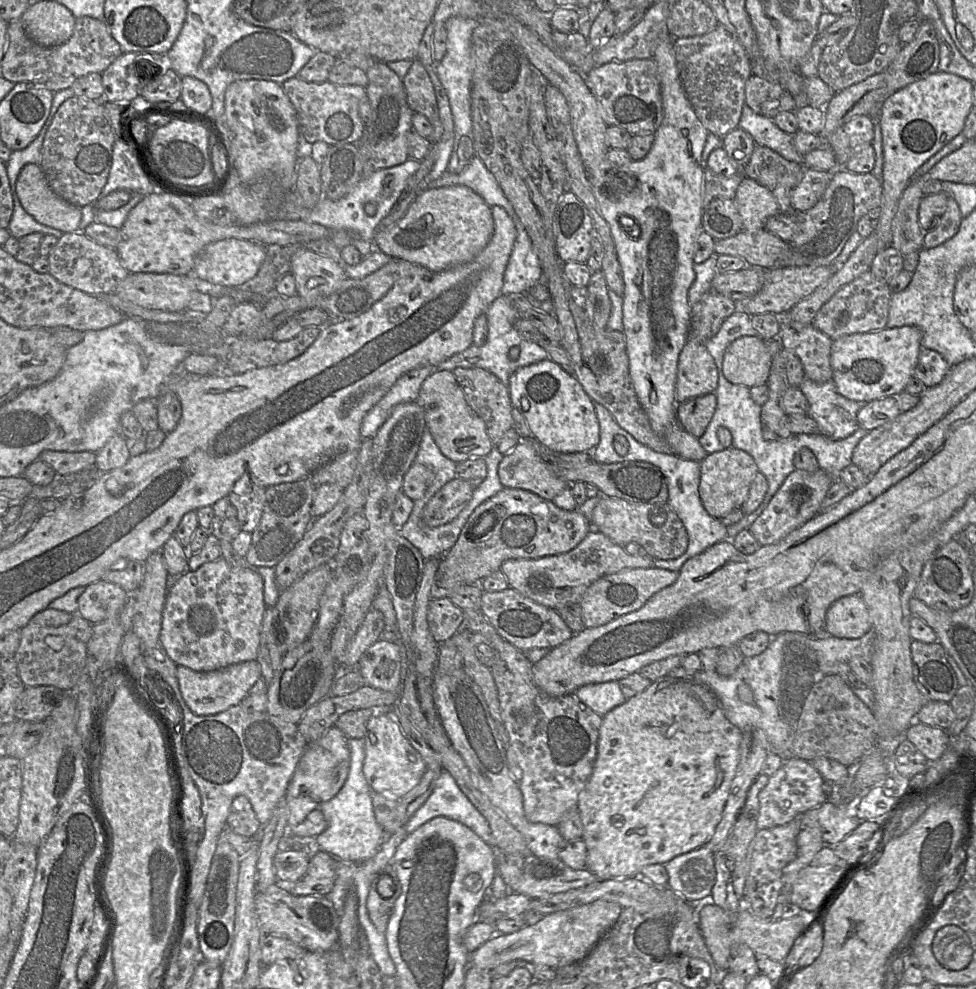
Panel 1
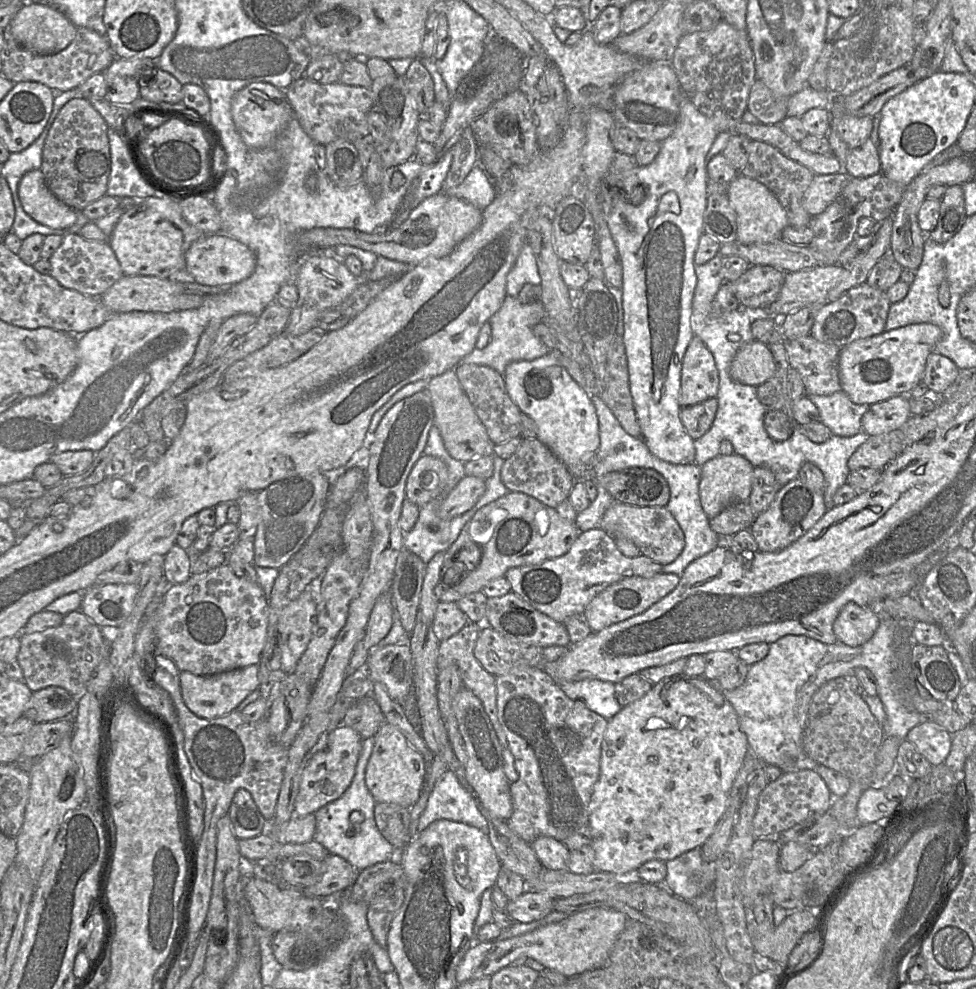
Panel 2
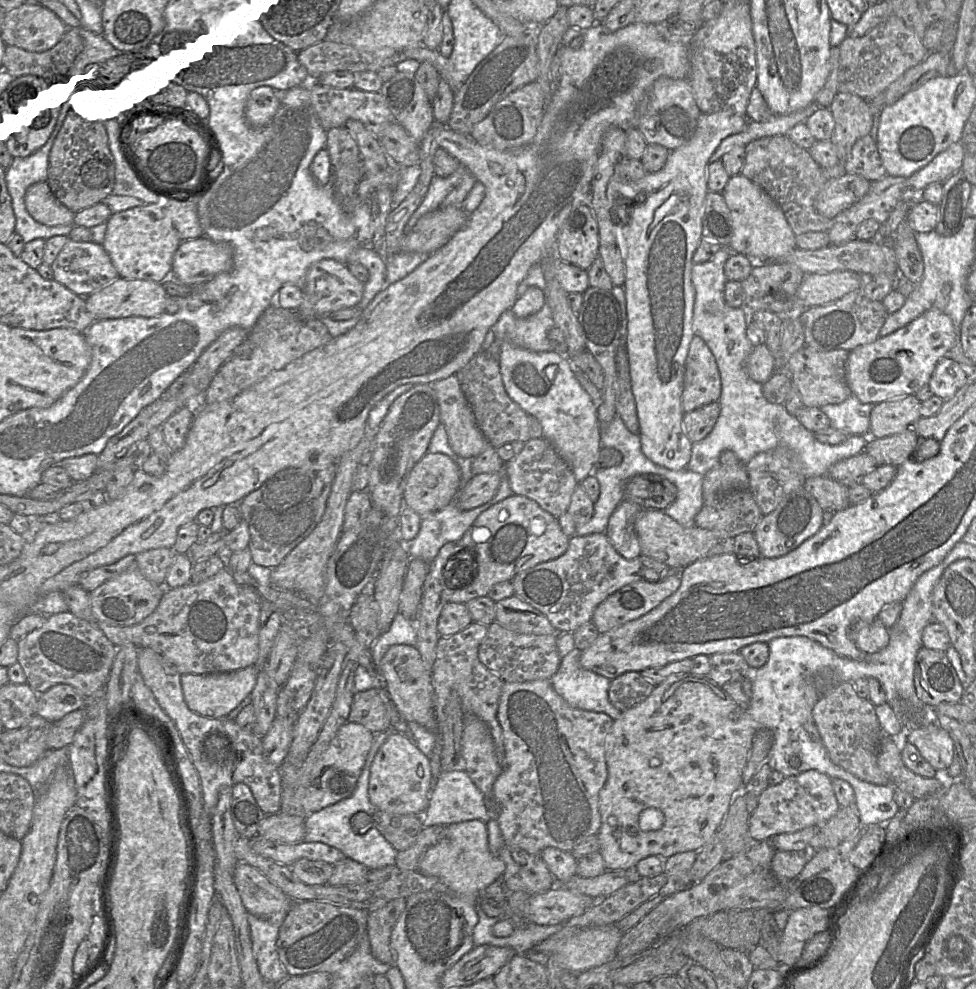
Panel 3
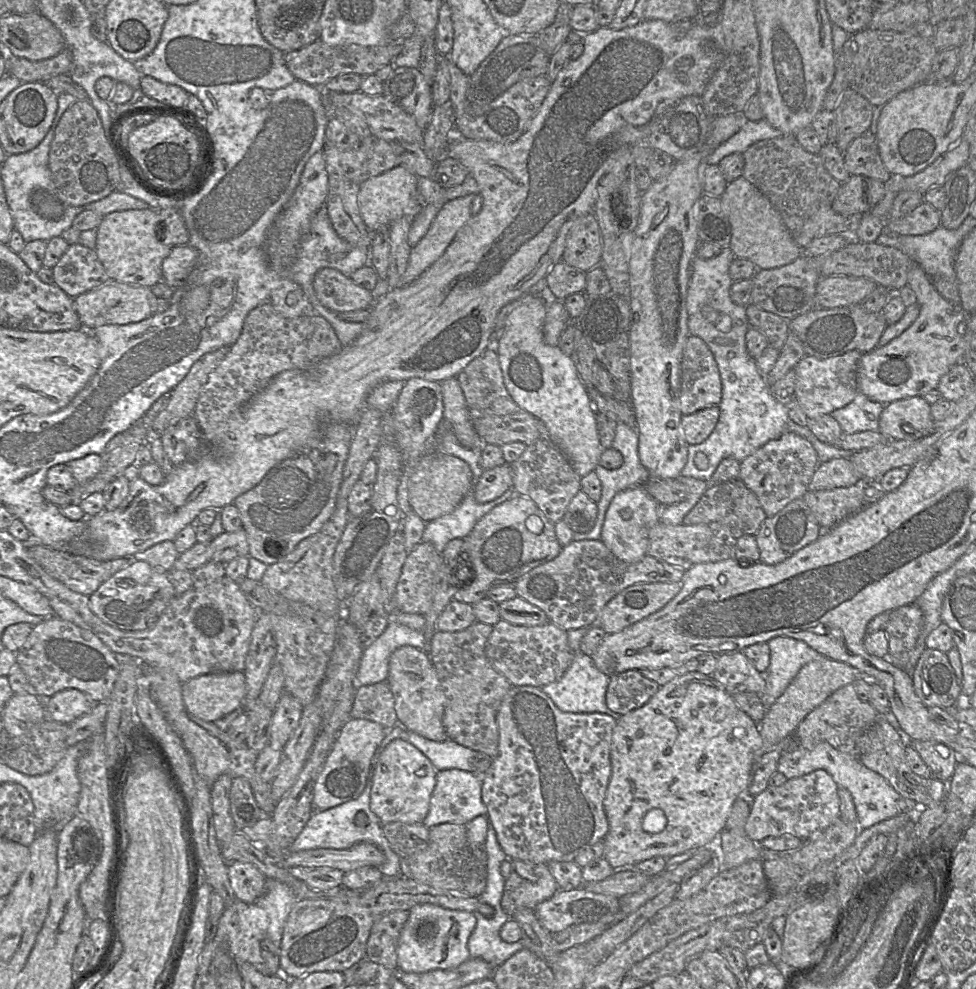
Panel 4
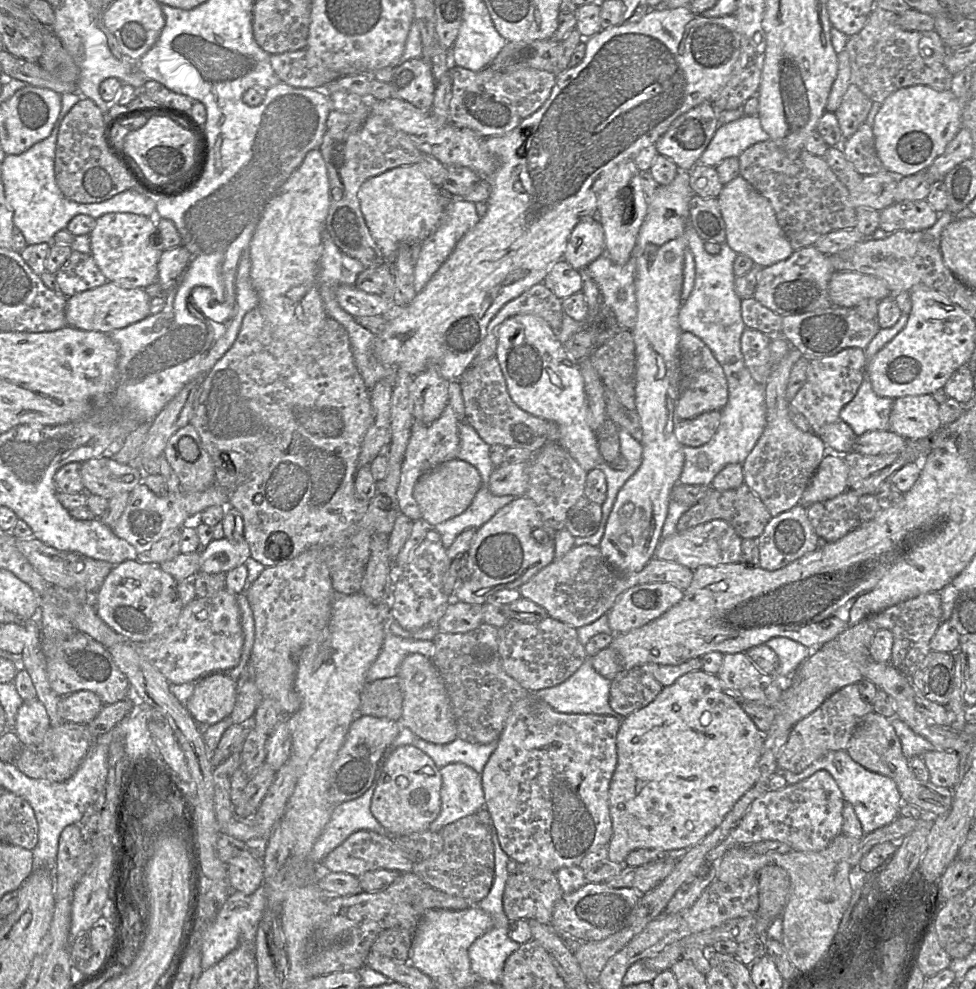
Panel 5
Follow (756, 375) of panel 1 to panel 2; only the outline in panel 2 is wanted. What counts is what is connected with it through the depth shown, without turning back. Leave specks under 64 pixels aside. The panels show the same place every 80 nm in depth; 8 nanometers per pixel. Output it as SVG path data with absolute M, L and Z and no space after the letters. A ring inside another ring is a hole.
M754 339L737 351L729 375L735 382L758 387L773 378L774 372L775 362L768 344Z

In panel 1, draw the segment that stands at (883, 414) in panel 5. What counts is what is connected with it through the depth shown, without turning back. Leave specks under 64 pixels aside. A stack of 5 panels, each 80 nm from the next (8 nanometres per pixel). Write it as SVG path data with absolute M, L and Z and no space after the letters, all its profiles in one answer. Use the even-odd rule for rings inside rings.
M804 377L799 389L809 403L809 416L816 421L819 434L840 440L859 428L857 415L866 402L841 395L833 379L816 383Z

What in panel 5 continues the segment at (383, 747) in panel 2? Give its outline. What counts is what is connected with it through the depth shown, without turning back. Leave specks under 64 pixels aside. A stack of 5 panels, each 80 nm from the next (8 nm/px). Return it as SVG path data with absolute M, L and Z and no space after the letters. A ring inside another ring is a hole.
M396 748L384 763L371 800L371 813L389 835L407 835L429 830L441 809L442 776L434 761L419 748Z

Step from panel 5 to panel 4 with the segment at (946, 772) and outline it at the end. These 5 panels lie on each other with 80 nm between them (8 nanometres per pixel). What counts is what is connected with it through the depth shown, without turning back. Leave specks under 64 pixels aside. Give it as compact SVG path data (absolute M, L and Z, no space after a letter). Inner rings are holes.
M913 740L913 747L932 771L932 778L949 781L958 764L957 753L947 745L926 740Z

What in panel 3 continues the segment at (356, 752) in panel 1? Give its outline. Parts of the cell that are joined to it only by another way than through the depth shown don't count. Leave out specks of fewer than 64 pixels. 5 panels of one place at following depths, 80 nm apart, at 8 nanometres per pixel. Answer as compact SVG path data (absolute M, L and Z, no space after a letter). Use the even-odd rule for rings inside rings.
M393 729L385 732L373 733L372 745L366 757L364 767L358 778L353 793L333 805L327 806L319 811L308 814L305 818L305 835L302 842L320 842L340 850L347 858L350 858L369 869L379 869L396 864L397 851L383 837L383 835L374 826L372 817L376 808L371 804L368 796L368 783L370 775L370 766L380 746L388 736L395 733ZM358 812L365 812L371 817L371 822L362 823L360 829L355 827L355 832L351 824L351 818Z

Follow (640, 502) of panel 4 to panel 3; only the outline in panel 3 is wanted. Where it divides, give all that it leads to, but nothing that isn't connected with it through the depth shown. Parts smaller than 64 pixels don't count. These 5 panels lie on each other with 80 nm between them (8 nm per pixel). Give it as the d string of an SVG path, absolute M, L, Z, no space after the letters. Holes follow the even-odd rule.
M624 499L608 521L605 534L614 549L627 560L636 559L641 555L634 524L642 510L637 503Z

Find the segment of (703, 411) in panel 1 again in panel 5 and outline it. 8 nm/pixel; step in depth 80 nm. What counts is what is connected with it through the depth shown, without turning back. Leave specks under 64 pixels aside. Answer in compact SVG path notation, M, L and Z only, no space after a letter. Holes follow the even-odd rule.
M709 411L675 425L680 443L685 447L700 447L708 443L720 425L721 411Z

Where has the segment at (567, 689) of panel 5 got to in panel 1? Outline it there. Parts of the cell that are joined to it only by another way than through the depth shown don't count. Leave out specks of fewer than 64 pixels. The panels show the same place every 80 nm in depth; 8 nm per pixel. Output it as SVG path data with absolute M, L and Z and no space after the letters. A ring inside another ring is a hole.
M609 681L584 685L578 688L574 695L595 713L604 716L626 701L618 682Z

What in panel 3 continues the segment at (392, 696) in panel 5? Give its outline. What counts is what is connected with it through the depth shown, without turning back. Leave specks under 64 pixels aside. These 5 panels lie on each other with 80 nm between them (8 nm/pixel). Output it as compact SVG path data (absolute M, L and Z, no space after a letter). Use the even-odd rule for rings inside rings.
M385 687L357 692L353 696L347 722L361 724L371 733L385 732L391 728L391 704Z

